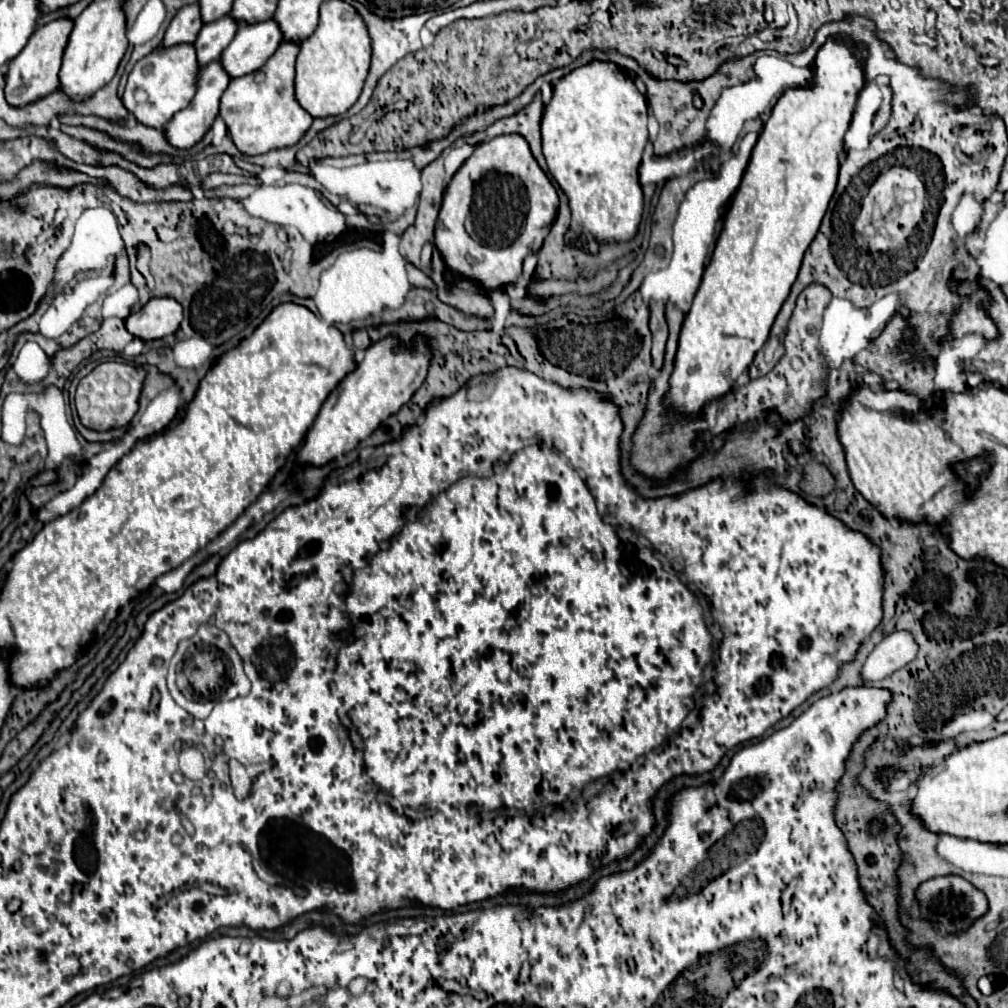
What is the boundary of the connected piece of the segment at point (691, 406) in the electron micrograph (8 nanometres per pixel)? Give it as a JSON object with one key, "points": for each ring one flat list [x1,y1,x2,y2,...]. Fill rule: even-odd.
{"points":[[828,39,818,51,812,87,788,89,774,105,772,115,752,151,750,165,726,213,722,233,704,271,692,307,686,313,674,357,674,369,670,375,670,389,664,397,664,409,668,413,694,415,704,411,712,401,728,395,738,377,750,367,754,355,766,343,770,327,782,303,786,301,792,283,796,281,804,251,812,243,812,237,816,237,820,221,828,209,836,187,840,155,844,153,842,137,850,127,862,87,864,75,860,61,848,47,848,41]]}

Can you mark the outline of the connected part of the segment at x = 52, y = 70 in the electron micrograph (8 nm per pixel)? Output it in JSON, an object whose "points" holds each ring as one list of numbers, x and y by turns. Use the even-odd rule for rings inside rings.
{"points":[[56,19,32,33,26,47,8,65,4,95,10,105,26,107,30,103,44,99,46,95,50,95,52,91,58,89,58,71,60,71,62,55,64,55,68,37,72,33,72,27,74,27,74,23,70,19]]}

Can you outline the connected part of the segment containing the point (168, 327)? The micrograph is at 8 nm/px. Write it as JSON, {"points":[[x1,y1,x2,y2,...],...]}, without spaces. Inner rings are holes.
{"points":[[154,297,148,301,148,305,142,307,140,313,132,313,126,319,126,329,142,341,154,341,176,333,180,321,182,309,178,301,172,301,168,297]]}

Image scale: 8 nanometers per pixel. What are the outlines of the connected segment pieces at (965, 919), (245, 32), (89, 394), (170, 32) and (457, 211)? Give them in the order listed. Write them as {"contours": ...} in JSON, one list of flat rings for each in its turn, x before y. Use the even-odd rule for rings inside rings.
{"contours":[[[944,875,944,877,934,877,930,881,924,881,916,889,916,899,918,899,918,911,924,921,938,923,942,933,952,933,960,935,972,927,976,919,988,913,988,899,984,891,974,887,970,881,966,881,960,875]],[[268,19,264,25,244,25,244,29,238,29,232,43,222,51,222,69,230,79,254,73,274,55,280,43,282,33,276,21]],[[106,361,98,365,90,375,86,375,76,389,76,411,80,421,88,429,108,431,114,427,126,427,138,411,138,397,146,373,140,367,128,363]],[[186,5,184,9,180,9,180,13,176,13,172,23,168,25,162,47,176,47,196,41,196,33,200,31,200,27,202,21,198,5]],[[500,135,480,143,456,171,434,231,434,245,446,265,446,283,468,279,484,293,514,285,522,275,524,257,542,247,556,209,556,189,532,157,524,137]]]}

